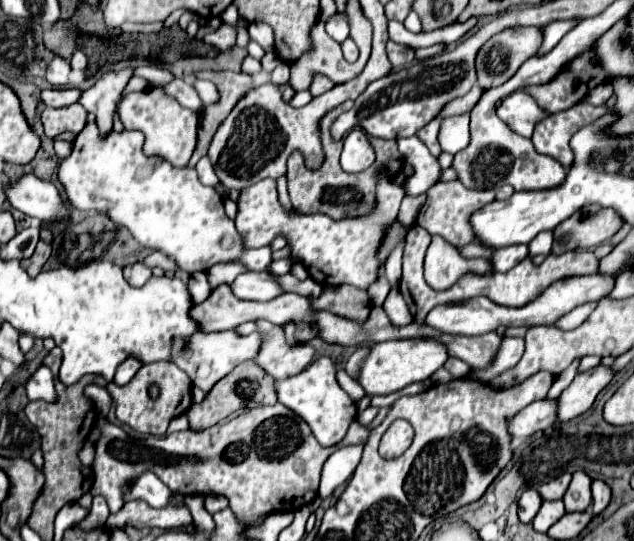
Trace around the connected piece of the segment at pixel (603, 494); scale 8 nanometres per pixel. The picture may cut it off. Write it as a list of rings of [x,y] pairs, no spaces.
[[[594,481],[592,483],[592,513],[600,515],[608,507],[610,497],[612,497],[610,487],[604,481]]]

